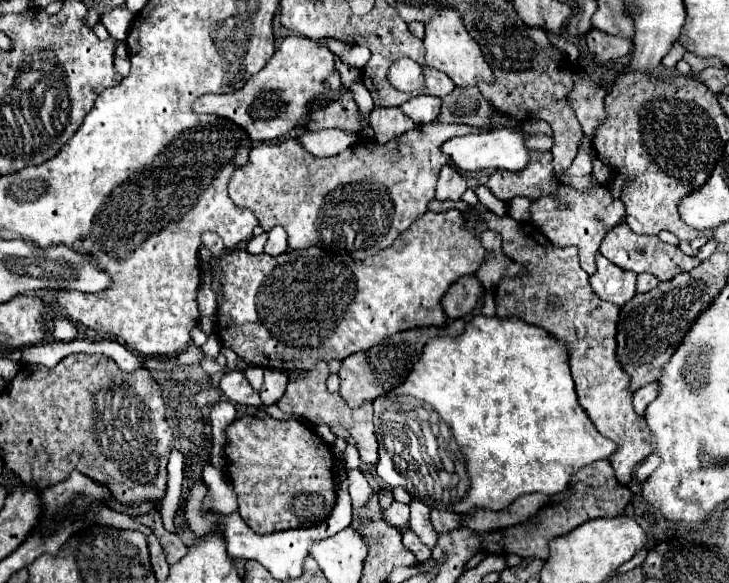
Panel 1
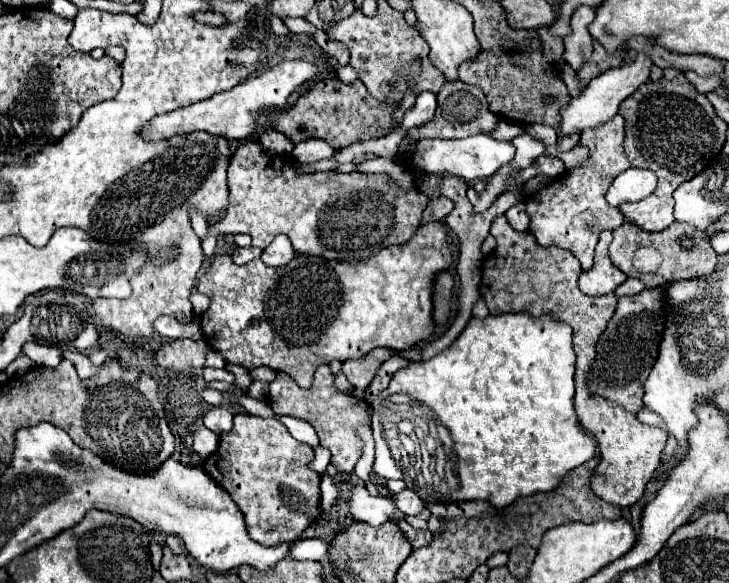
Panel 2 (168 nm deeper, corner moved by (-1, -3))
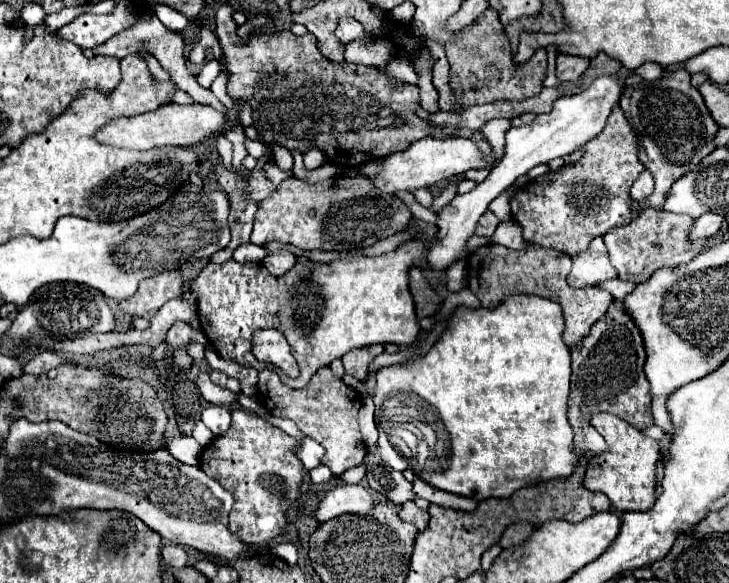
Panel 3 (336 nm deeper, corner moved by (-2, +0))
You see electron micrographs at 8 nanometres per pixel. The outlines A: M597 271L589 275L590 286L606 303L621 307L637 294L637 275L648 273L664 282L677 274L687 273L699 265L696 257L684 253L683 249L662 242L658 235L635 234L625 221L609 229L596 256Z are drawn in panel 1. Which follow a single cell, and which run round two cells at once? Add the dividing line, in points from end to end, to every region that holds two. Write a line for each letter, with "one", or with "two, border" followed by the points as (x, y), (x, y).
A: two, border (599, 253), (623, 269), (637, 274)

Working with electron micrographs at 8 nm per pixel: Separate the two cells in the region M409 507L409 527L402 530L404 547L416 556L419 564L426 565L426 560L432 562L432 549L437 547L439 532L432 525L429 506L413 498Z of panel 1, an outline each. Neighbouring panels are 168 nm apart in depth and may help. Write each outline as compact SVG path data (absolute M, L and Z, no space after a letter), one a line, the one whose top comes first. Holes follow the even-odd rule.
M413 498L409 503L410 520L409 527L422 543L429 549L437 547L439 532L432 525L430 512L431 508L426 506L420 499Z
M406 527L402 530L403 543L406 549L410 550L414 556L418 559L419 564L426 565L426 560L432 562L432 549L429 549L426 544L422 543L418 536L410 530L410 527Z

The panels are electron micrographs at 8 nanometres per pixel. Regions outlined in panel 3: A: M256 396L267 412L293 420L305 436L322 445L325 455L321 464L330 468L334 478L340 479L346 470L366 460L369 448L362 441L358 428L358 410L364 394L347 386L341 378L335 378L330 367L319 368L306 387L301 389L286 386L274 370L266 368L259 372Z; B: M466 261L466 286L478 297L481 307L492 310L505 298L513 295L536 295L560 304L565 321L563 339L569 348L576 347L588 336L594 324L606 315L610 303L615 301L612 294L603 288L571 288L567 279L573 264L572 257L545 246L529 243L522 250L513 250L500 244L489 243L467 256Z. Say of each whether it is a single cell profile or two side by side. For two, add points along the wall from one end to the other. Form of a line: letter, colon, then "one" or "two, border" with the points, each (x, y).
A: one
B: one

